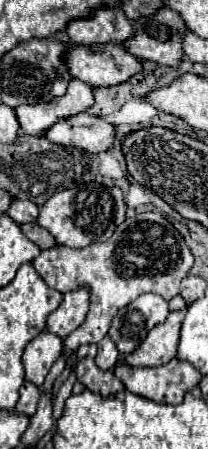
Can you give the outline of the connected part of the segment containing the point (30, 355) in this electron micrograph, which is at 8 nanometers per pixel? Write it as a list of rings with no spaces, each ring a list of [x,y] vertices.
[[[41,331],[23,351],[21,363],[25,369],[25,381],[41,385],[63,351],[63,339],[51,331]]]

